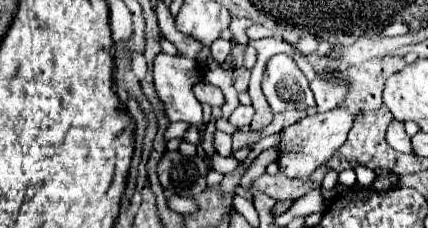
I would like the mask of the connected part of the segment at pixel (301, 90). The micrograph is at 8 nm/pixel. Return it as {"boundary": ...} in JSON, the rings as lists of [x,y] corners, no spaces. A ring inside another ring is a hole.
{"boundary":[[[275,54],[269,58],[261,88],[273,112],[315,106],[313,92],[303,72],[297,68],[295,60],[287,54]]]}

